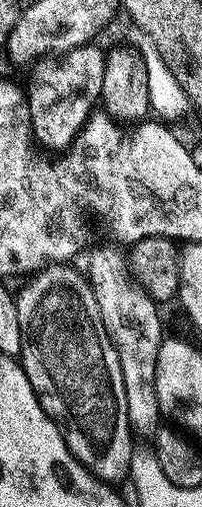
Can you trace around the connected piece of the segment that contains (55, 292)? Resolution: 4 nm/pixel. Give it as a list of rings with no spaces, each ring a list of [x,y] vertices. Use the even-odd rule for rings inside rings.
[[[58,263],[46,265],[30,281],[17,297],[17,314],[21,328],[21,366],[30,383],[35,387],[46,385],[57,389],[57,397],[47,401],[47,412],[64,434],[81,433],[81,441],[89,445],[89,453],[77,453],[79,463],[89,461],[93,465],[93,476],[98,481],[118,483],[129,476],[131,459],[135,448],[135,436],[129,427],[127,398],[124,391],[123,376],[119,367],[117,347],[113,345],[104,321],[101,318],[99,303],[93,297],[93,288],[86,276],[75,270],[70,264]],[[33,297],[41,297],[33,305]]]

